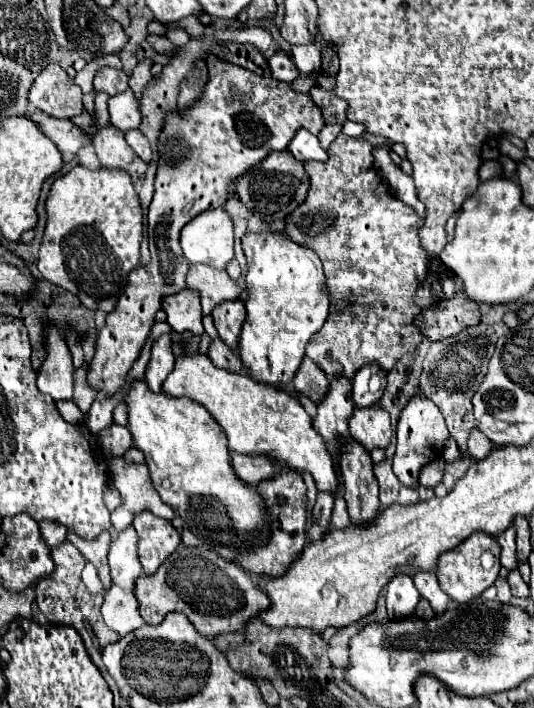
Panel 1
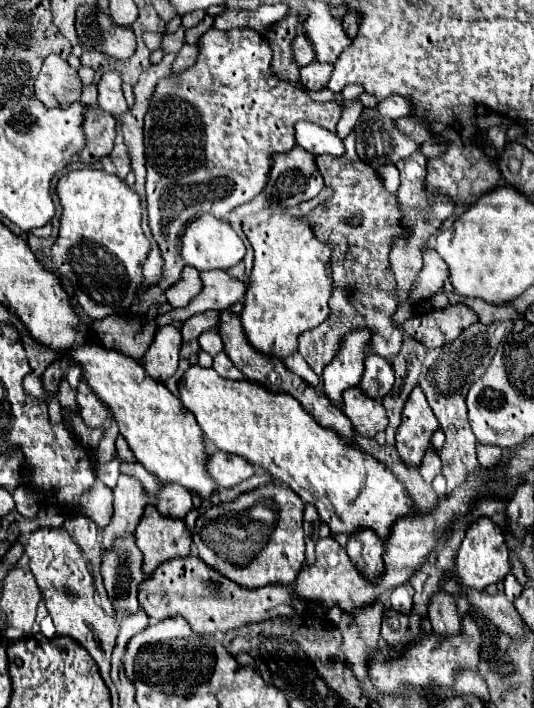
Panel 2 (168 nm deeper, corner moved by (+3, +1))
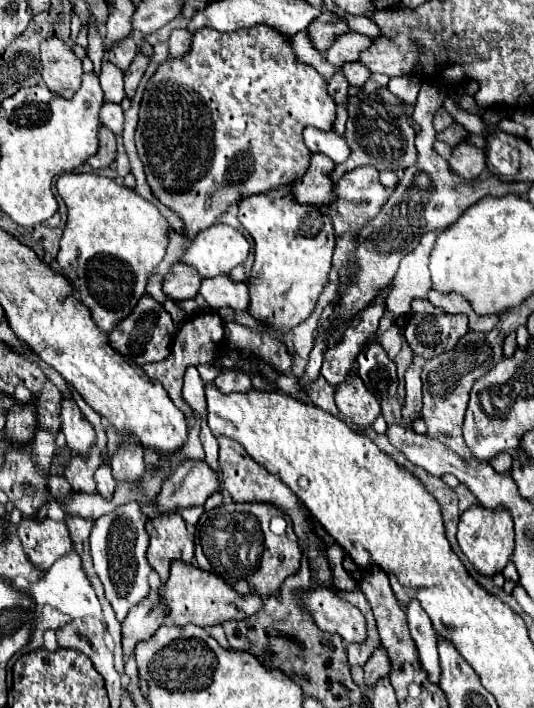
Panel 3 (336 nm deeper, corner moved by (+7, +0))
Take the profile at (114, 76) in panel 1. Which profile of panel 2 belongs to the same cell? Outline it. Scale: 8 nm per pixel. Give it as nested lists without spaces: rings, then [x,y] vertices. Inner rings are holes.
[[[106,70],[98,82],[98,104],[102,110],[112,112],[114,116],[124,114],[126,100],[122,96],[122,74],[116,70]]]

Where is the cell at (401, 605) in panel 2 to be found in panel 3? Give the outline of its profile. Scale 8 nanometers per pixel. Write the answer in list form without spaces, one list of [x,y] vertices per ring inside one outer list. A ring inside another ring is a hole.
[[[418,601],[408,603],[404,607],[408,617],[408,629],[418,649],[418,659],[422,669],[428,673],[428,681],[440,685],[440,661],[438,661],[438,635],[432,629],[432,621],[428,621],[424,609],[420,609]]]

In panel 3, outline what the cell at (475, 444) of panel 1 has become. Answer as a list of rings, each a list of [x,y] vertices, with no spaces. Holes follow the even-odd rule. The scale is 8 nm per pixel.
[[[500,453],[500,455],[496,455],[490,463],[492,463],[492,467],[494,467],[498,473],[506,473],[506,471],[510,471],[510,467],[512,467],[512,457],[510,457],[508,453]]]

